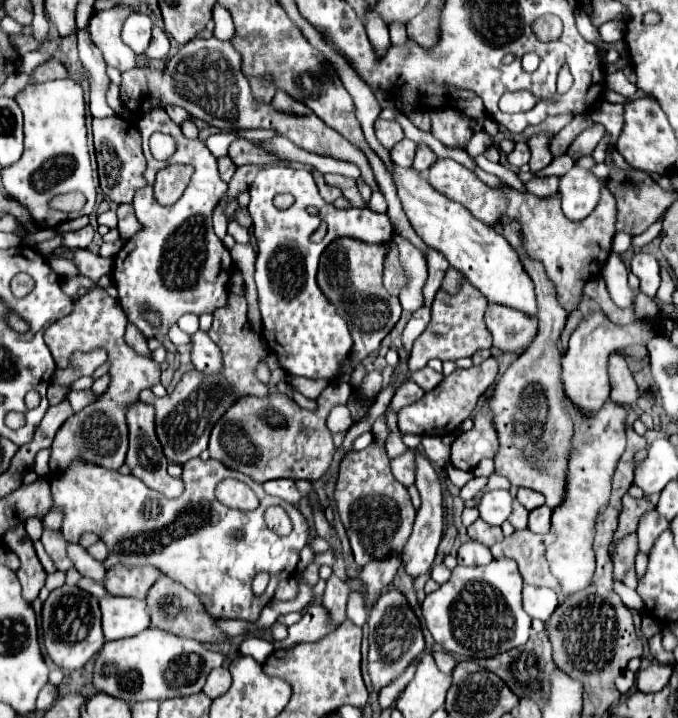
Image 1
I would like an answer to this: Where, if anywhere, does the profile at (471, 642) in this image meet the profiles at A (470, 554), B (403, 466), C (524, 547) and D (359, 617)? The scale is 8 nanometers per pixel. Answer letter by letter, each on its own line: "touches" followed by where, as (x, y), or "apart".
A: touches (475, 565)
B: apart
C: touches (515, 562)
D: apart

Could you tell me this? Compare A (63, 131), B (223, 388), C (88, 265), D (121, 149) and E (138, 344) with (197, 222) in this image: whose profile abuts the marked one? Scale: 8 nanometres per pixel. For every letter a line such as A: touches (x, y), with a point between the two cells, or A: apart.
A: apart
B: touches (222, 305)
C: touches (112, 265)
D: touches (145, 160)
E: touches (138, 328)

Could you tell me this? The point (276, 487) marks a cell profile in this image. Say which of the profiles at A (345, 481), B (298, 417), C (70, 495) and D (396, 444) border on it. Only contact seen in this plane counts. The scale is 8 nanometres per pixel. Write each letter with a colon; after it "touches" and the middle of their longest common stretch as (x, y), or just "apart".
A: apart
B: touches (279, 478)
C: touches (277, 496)
D: apart

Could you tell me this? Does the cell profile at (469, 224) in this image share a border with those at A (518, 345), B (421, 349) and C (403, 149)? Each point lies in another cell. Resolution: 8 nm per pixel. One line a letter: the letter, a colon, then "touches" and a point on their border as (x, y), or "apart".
A: touches (514, 308)
B: touches (477, 288)
C: touches (401, 165)

